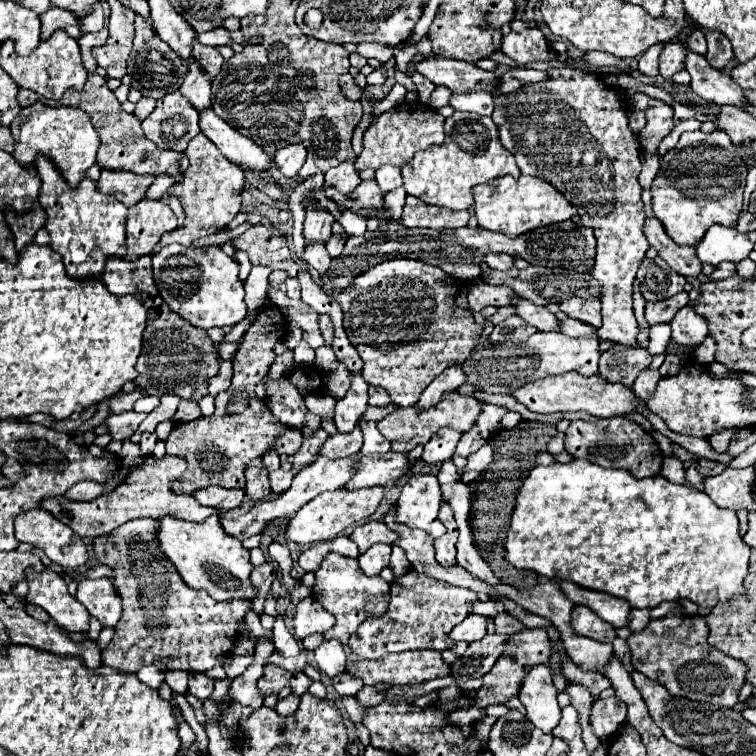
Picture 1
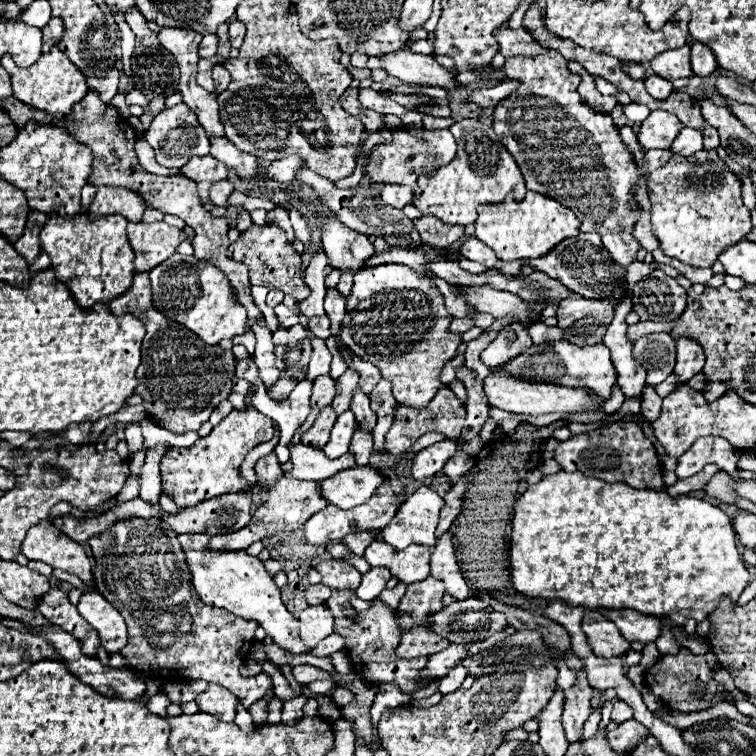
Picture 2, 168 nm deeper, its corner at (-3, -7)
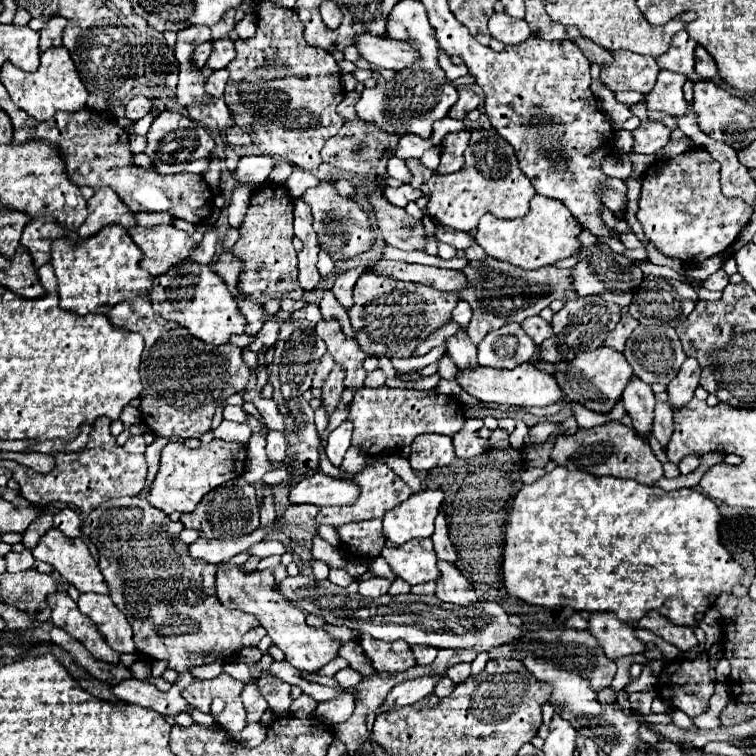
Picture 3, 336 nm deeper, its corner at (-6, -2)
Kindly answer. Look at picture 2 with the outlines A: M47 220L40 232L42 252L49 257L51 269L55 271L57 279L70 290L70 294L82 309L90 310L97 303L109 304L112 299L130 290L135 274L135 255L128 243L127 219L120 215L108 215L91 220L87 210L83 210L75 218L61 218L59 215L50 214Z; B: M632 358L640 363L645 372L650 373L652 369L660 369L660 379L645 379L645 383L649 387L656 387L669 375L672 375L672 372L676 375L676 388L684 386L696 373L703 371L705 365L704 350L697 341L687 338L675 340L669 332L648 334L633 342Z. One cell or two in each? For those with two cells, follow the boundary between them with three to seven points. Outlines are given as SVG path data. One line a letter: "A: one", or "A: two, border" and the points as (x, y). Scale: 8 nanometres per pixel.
A: one
B: two, border (676, 340), (676, 356), (674, 371)

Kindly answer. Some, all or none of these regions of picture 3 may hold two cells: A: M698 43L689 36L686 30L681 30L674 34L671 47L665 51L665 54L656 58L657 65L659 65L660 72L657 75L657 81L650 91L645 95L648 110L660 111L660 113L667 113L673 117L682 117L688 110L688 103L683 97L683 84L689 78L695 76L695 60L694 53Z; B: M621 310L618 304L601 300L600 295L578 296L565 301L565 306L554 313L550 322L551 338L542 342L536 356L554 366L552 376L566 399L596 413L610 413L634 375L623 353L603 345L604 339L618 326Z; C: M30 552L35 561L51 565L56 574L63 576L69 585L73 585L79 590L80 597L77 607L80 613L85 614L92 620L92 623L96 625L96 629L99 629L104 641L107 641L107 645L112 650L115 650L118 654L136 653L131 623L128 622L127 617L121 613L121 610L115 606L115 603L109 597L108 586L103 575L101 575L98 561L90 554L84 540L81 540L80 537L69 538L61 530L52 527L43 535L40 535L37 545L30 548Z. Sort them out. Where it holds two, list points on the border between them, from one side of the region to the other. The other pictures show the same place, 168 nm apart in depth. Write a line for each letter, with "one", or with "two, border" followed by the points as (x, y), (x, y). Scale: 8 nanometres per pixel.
A: two, border (660, 69), (682, 73), (687, 77)
B: two, border (603, 345), (577, 353), (551, 363)
C: two, border (80, 593), (94, 592), (107, 595)

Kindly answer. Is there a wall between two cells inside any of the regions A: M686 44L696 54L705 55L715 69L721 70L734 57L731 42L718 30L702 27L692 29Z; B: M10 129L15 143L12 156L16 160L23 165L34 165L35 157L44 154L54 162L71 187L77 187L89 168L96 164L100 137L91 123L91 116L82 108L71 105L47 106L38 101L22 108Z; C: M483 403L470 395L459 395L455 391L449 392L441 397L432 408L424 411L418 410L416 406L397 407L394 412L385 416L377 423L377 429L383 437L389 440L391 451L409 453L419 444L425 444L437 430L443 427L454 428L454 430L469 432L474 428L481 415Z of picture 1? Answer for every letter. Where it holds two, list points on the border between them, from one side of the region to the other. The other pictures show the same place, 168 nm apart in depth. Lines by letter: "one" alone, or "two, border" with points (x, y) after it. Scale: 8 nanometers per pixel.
A: two, border (700, 28), (707, 47), (705, 54)
B: one
C: one

